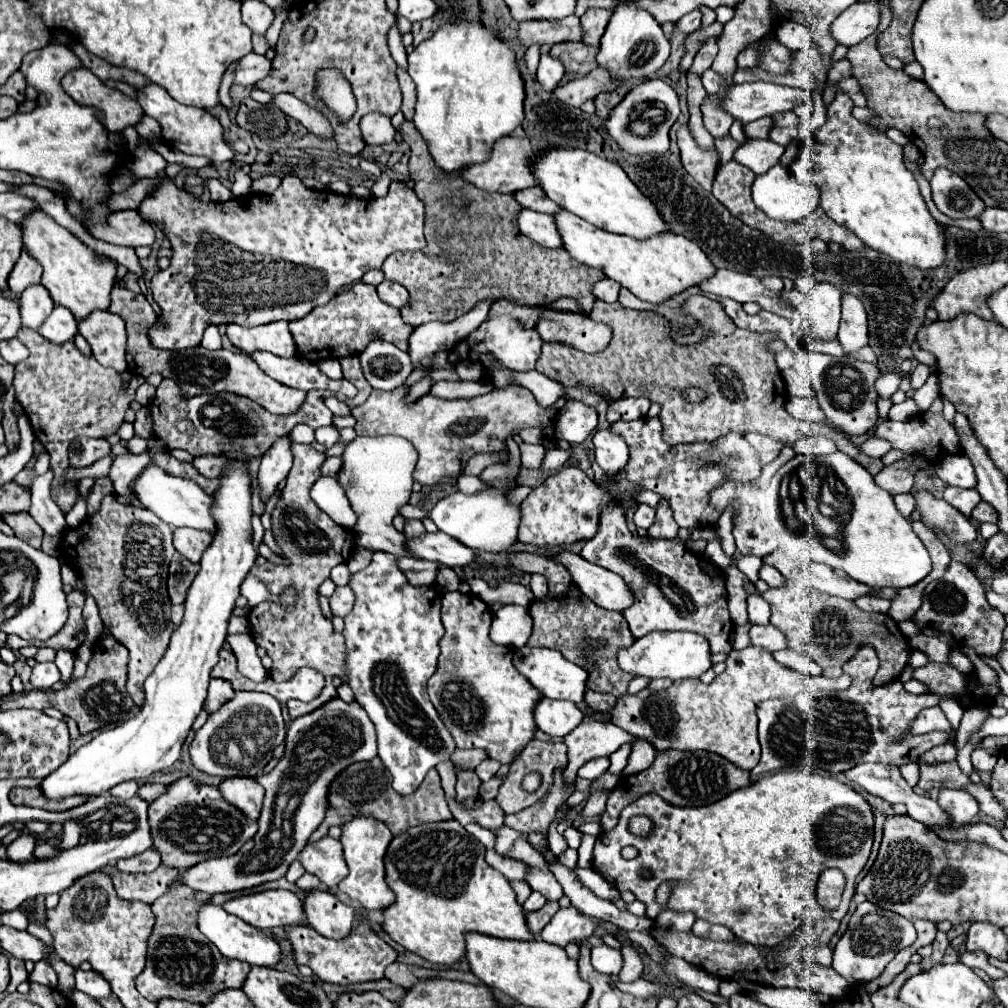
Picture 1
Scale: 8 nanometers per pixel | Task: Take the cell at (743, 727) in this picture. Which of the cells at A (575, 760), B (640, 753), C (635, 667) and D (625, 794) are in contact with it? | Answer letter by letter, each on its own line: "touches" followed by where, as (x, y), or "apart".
A: touches (623, 729)
B: touches (648, 741)
C: touches (685, 679)
D: touches (708, 751)

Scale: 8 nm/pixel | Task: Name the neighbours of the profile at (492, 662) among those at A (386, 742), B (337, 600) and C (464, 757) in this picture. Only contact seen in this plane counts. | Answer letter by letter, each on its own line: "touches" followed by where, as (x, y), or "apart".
A: touches (433, 673)
B: apart
C: touches (476, 748)

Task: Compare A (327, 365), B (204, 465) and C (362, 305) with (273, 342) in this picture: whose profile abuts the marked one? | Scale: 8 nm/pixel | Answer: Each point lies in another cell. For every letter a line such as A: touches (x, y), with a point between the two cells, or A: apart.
A: apart
B: apart
C: touches (292, 337)

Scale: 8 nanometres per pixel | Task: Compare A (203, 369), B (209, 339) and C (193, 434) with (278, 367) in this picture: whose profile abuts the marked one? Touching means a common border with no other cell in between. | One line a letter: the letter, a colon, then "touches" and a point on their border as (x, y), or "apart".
A: touches (273, 377)
B: apart
C: touches (321, 389)

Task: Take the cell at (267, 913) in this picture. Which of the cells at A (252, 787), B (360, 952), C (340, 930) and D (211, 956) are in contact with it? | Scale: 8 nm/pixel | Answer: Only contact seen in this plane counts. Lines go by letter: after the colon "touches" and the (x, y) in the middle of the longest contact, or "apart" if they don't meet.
A: apart
B: touches (293, 923)
C: touches (302, 908)
D: apart

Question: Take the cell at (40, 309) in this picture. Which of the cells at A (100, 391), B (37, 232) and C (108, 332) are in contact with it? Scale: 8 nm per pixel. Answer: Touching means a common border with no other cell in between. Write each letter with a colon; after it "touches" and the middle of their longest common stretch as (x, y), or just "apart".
A: touches (30, 328)
B: touches (48, 292)
C: apart

